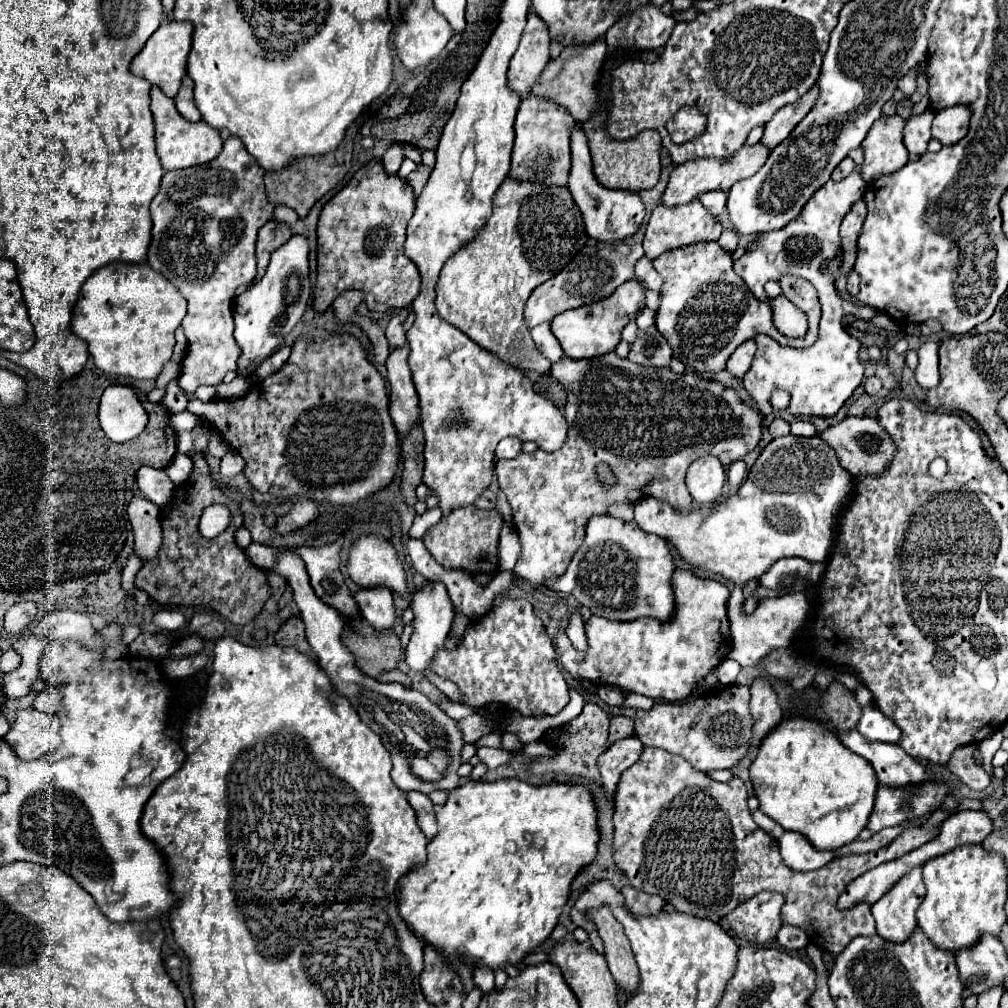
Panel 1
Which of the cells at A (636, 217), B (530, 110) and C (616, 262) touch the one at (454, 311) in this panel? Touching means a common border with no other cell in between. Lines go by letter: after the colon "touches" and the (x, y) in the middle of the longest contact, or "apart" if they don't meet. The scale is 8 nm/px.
A: touches (578, 210)
B: touches (536, 181)
C: touches (541, 284)

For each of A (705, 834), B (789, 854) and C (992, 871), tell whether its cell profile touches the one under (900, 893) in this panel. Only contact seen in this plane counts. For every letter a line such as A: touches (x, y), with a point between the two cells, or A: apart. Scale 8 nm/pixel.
A: touches (874, 919)
B: apart
C: touches (924, 895)

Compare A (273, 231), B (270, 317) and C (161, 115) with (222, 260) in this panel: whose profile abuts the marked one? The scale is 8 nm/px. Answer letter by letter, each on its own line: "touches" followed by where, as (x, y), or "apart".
A: touches (255, 247)
B: touches (234, 335)
C: touches (197, 164)

